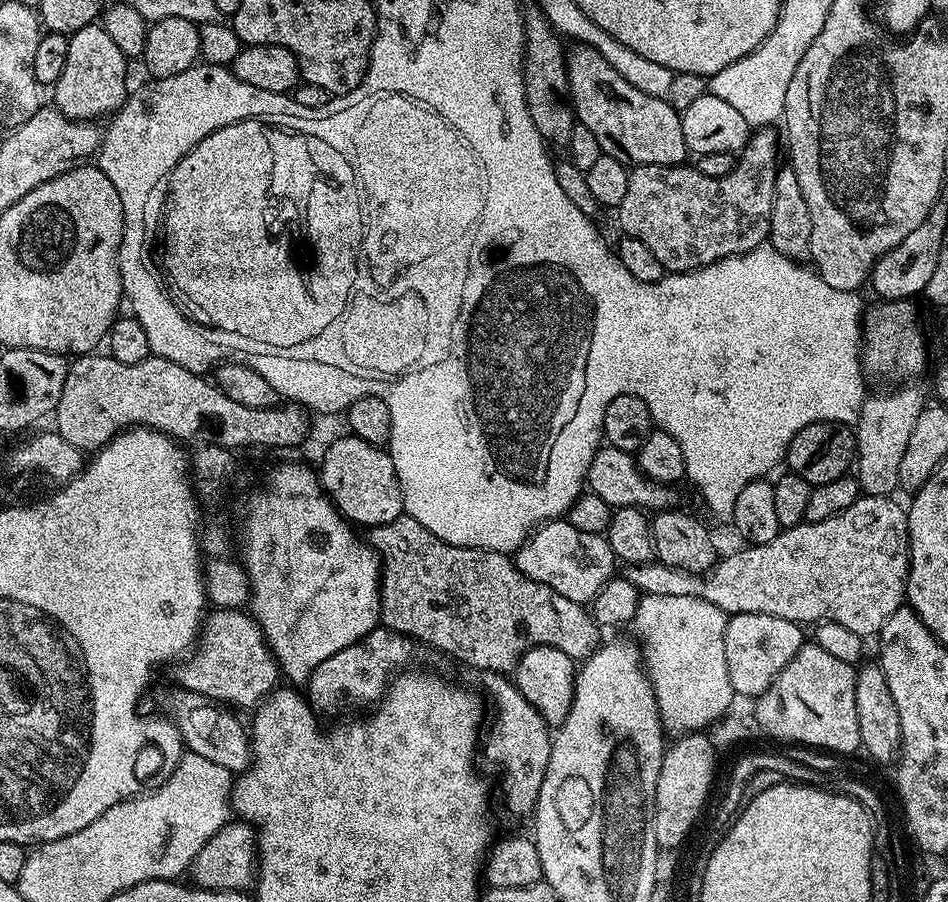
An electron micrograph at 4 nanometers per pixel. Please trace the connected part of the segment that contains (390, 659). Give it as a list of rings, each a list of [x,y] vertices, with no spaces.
[[[378,626],[358,642],[338,650],[338,654],[330,654],[306,681],[306,699],[312,711],[321,717],[352,718],[379,704],[389,684],[411,665],[408,663],[412,660],[412,647],[414,644],[409,637]]]

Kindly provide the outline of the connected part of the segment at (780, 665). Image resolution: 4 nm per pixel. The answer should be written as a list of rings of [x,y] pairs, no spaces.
[[[739,612],[736,616],[729,616],[728,625],[726,626],[726,670],[730,674],[730,686],[733,693],[737,697],[740,696],[752,696],[751,698],[759,698],[770,685],[772,685],[778,678],[778,674],[783,670],[788,663],[794,658],[794,654],[798,654],[798,650],[806,643],[806,636],[804,636],[805,629],[799,624],[790,622],[786,618],[778,618],[777,616],[771,616],[770,614],[750,614],[749,612]]]

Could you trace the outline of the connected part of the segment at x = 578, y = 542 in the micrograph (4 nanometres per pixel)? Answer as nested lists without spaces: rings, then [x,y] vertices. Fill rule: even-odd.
[[[567,518],[547,521],[533,531],[523,546],[517,548],[514,559],[518,570],[526,574],[534,582],[542,582],[542,586],[550,586],[550,590],[558,590],[570,602],[588,606],[606,586],[606,582],[617,575],[618,561],[614,550],[610,550],[610,542],[604,534],[586,534],[586,530],[577,530],[570,526]]]

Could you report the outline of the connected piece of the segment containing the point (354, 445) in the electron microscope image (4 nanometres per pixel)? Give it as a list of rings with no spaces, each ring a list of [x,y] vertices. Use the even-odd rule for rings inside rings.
[[[343,434],[324,452],[324,461],[318,467],[320,482],[324,486],[324,491],[331,498],[336,509],[340,511],[341,516],[353,525],[368,524],[375,526],[377,524],[389,524],[394,522],[404,512],[404,495],[398,482],[398,474],[394,470],[394,462],[391,456],[383,447],[366,442],[362,438],[351,434]]]

